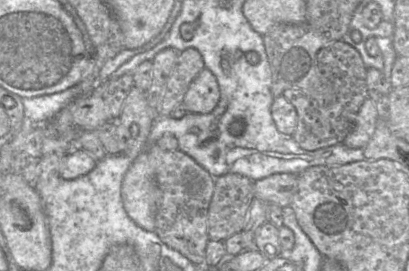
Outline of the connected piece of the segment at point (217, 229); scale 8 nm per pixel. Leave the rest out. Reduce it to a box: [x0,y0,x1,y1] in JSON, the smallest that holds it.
[207,174,254,241]

